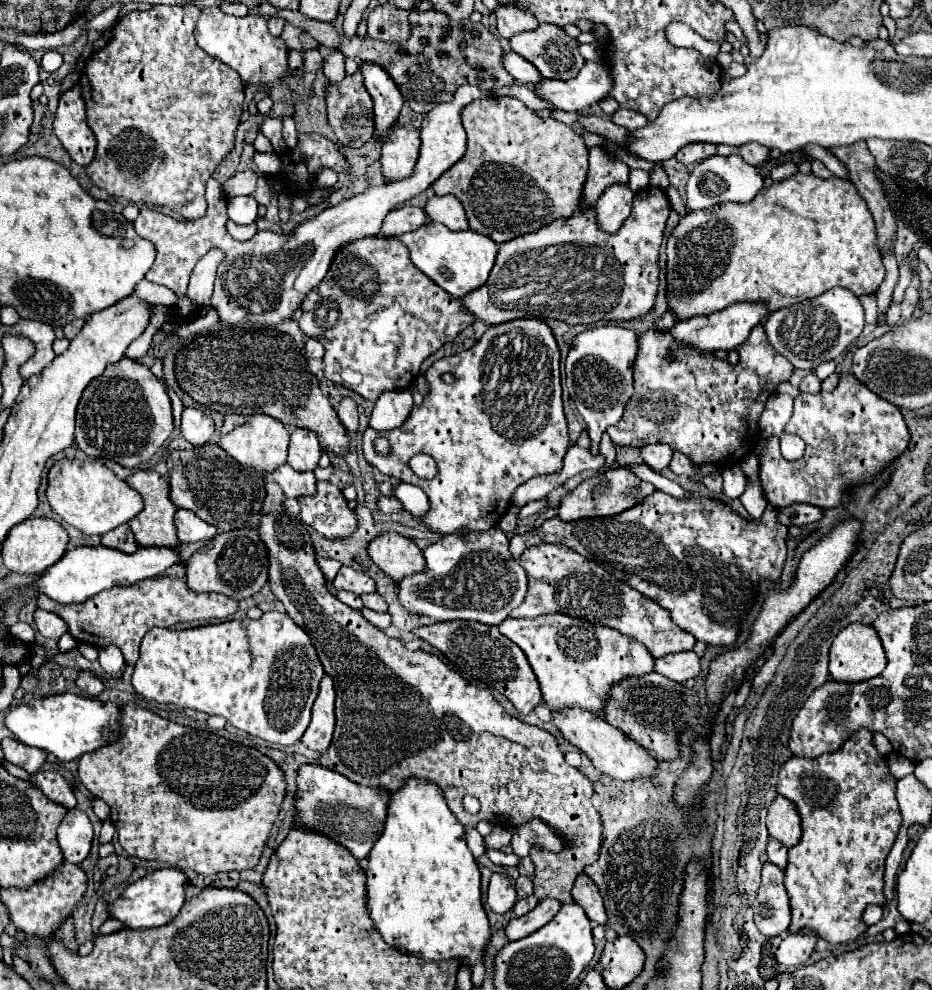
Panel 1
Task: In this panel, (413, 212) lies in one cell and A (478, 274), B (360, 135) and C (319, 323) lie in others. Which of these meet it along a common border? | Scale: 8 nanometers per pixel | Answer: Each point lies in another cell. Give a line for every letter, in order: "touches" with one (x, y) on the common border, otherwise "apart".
A: touches (412, 230)
B: apart
C: touches (388, 236)

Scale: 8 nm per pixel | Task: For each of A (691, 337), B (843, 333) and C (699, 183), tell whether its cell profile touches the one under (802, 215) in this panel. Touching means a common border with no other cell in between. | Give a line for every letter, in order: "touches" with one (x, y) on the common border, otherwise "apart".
A: touches (727, 306)
B: touches (817, 296)
C: touches (726, 202)

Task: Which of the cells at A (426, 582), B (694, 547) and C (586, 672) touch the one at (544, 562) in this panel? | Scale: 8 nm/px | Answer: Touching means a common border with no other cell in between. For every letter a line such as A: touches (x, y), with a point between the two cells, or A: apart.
A: touches (526, 586)
B: touches (633, 588)
C: touches (591, 622)

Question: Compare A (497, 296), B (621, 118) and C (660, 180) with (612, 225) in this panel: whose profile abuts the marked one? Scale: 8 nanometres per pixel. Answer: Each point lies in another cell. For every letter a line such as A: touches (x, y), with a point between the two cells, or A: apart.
A: touches (621, 225)
B: apart
C: apart

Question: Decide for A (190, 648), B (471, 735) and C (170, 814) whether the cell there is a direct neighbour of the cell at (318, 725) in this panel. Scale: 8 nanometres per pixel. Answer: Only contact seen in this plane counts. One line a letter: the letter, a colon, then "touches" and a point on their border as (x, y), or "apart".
A: touches (311, 708)
B: touches (334, 711)
C: apart

